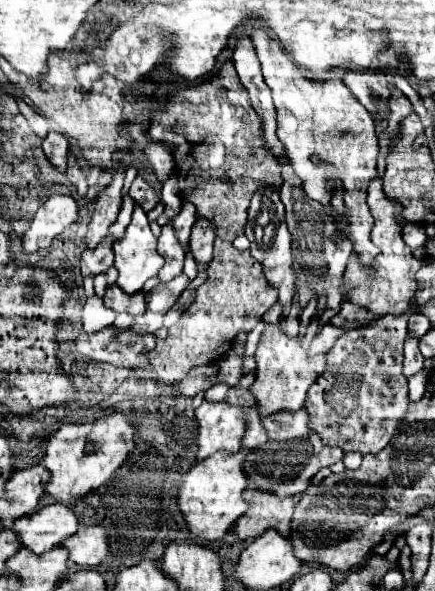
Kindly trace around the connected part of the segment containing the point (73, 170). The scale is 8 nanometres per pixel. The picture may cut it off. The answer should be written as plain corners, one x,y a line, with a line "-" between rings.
70,153
68,155
68,169
66,169
66,177
70,179
70,183
76,187
78,191
78,197
86,197
86,191
88,191
88,183
86,183
86,175
84,171
80,169
76,157

